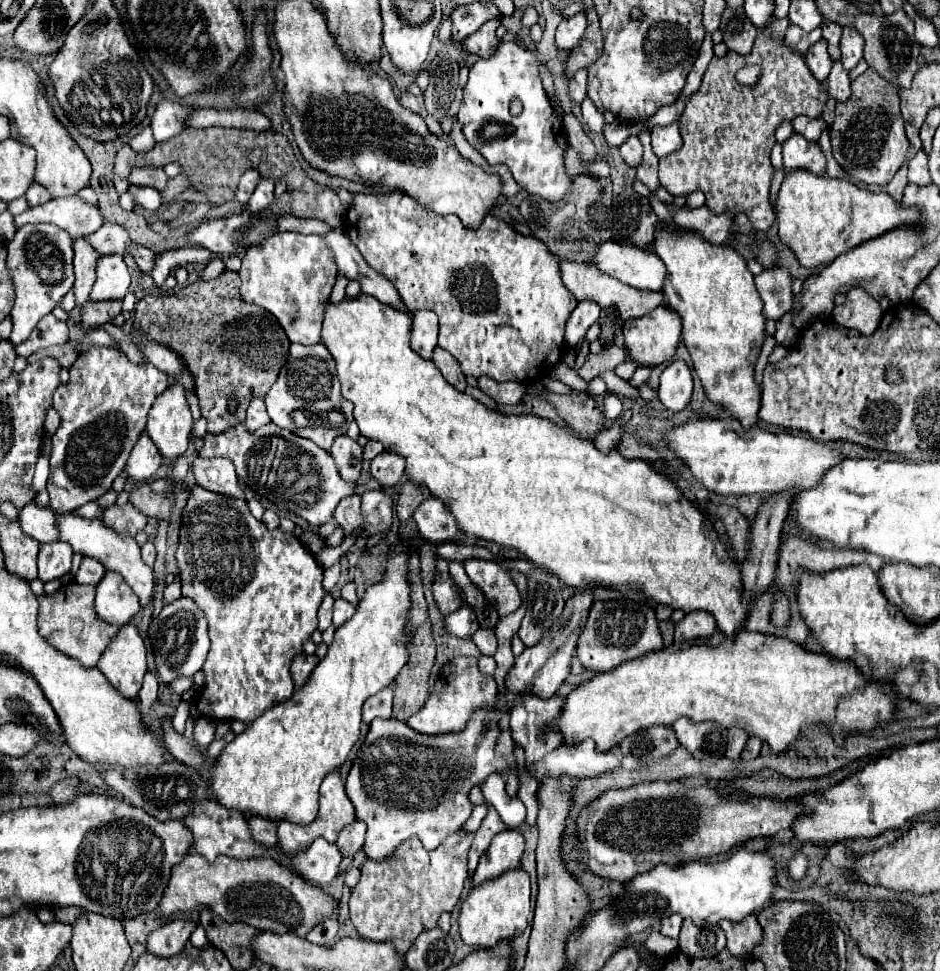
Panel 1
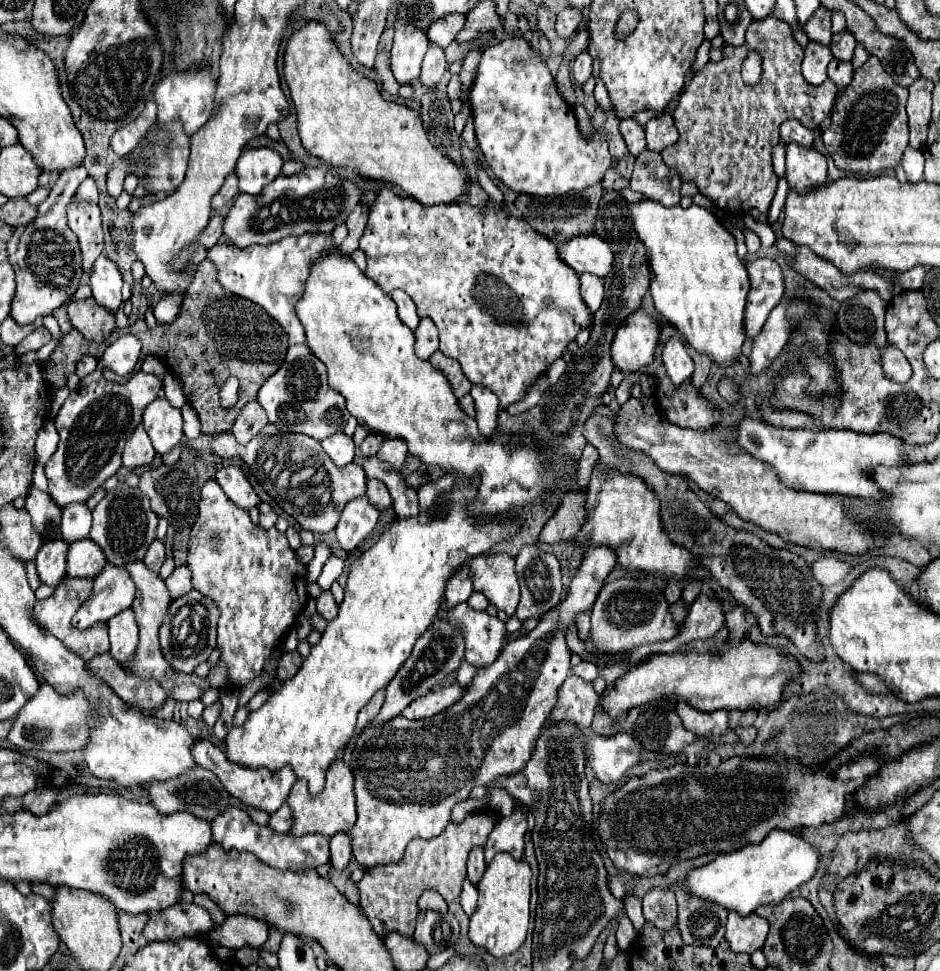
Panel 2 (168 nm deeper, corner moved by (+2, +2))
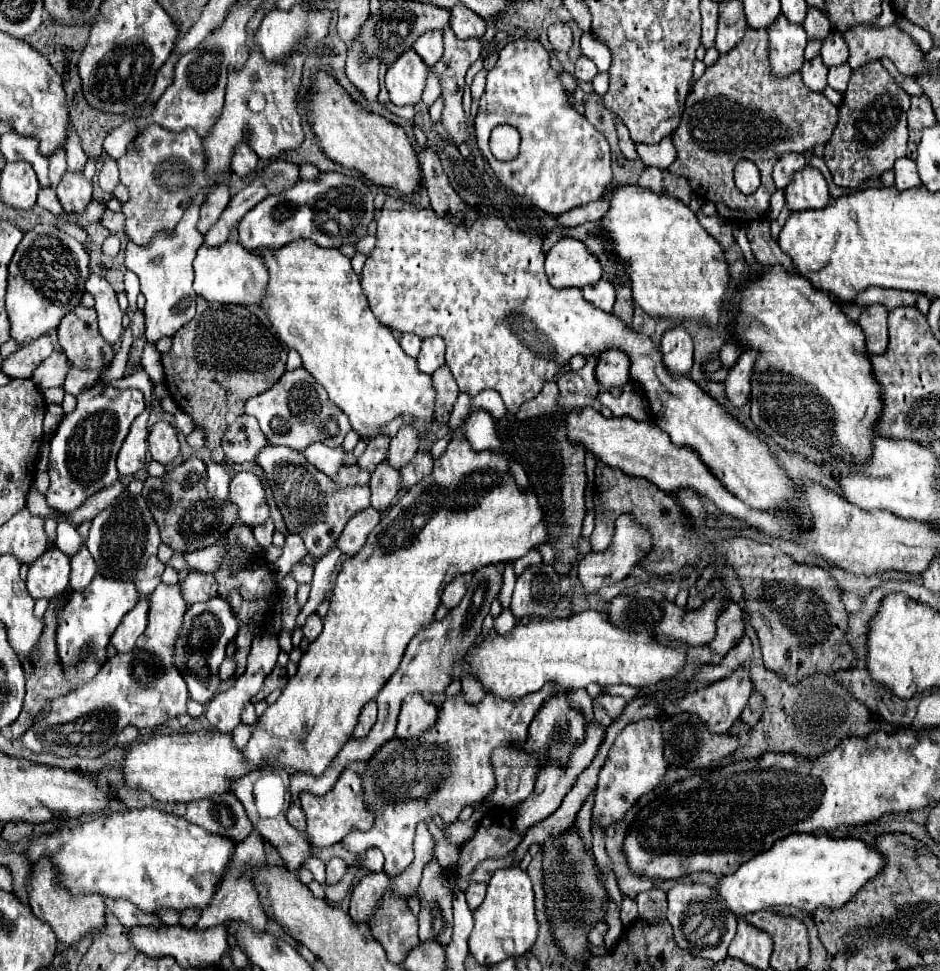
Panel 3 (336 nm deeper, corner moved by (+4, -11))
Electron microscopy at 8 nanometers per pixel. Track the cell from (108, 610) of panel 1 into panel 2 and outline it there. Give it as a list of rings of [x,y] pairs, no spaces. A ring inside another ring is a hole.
[[[106,564],[104,572],[94,578],[90,598],[72,616],[72,626],[86,630],[98,622],[108,622],[112,616],[130,608],[136,586],[124,568]]]

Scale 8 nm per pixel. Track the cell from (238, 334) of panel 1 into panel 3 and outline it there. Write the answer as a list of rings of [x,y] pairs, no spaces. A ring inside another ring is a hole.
[[[198,297],[196,301],[196,315],[190,323],[186,323],[176,335],[172,349],[168,353],[162,353],[162,365],[164,365],[164,379],[170,397],[182,409],[188,413],[198,429],[204,431],[204,445],[208,449],[220,447],[220,439],[224,431],[240,417],[244,415],[244,403],[260,395],[262,391],[270,389],[286,371],[286,347],[282,339],[272,333],[258,315],[254,315],[250,309],[242,305],[222,305],[222,303],[210,303],[204,297]]]

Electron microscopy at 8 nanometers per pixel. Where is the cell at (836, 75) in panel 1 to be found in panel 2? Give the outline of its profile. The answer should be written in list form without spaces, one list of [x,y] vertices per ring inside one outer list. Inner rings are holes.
[[[832,60],[828,64],[828,78],[842,90],[850,84],[852,80],[852,64],[850,62],[840,62],[840,60]]]

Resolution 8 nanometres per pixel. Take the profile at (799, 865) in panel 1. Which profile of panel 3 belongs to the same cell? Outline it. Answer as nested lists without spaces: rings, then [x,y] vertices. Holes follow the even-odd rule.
[[[794,833],[790,837],[782,837],[774,849],[742,863],[732,875],[720,877],[714,889],[726,901],[726,907],[738,917],[772,909],[776,905],[794,905],[814,913],[820,905],[834,909],[850,901],[880,869],[882,855],[874,845],[866,845],[860,839],[832,839],[828,835]]]

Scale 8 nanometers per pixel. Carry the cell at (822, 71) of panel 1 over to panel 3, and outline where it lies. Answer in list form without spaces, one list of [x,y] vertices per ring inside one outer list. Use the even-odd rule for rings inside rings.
[[[816,55],[812,61],[806,61],[804,67],[800,69],[802,81],[812,89],[812,91],[824,91],[826,89],[826,75],[828,67],[822,65],[820,55]]]

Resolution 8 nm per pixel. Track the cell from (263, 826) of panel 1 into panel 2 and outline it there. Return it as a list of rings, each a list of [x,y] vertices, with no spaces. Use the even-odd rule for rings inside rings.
[[[282,804],[282,808],[274,814],[270,814],[270,828],[272,832],[288,832],[292,826],[292,810],[288,804]]]

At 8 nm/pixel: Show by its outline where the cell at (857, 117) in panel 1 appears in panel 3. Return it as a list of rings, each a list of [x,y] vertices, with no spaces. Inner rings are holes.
[[[872,61],[852,71],[850,85],[838,111],[838,125],[826,143],[824,161],[838,187],[858,189],[864,179],[880,177],[894,167],[894,161],[906,155],[906,111],[910,97],[894,83],[880,61]]]

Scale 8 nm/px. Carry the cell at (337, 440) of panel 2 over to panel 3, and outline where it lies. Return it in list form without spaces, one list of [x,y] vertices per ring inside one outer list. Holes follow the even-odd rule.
[[[312,443],[304,455],[306,459],[320,469],[322,473],[326,473],[328,477],[336,477],[338,471],[344,467],[344,449],[342,447],[326,447],[322,443]]]

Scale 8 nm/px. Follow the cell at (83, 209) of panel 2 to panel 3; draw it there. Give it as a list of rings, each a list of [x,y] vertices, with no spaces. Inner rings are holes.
[[[66,173],[56,189],[58,201],[66,213],[84,213],[92,201],[92,183],[82,173]]]

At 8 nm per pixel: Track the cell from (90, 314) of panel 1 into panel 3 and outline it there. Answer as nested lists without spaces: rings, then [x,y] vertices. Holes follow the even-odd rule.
[[[82,305],[62,319],[58,325],[58,339],[70,363],[78,369],[100,371],[114,357],[112,345],[100,335],[96,311]]]

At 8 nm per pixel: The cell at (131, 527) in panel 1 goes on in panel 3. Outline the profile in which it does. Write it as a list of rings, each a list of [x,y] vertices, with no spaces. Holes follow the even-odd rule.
[[[120,493],[120,497],[110,507],[100,511],[94,517],[86,539],[86,547],[98,563],[98,573],[102,577],[110,577],[118,581],[134,581],[138,569],[146,565],[148,557],[156,555],[158,545],[160,545],[158,525],[152,519],[146,501],[140,495],[132,495],[132,493]]]

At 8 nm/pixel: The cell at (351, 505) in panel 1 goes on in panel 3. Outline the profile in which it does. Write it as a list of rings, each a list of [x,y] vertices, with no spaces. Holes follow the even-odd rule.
[[[368,507],[360,513],[356,513],[344,527],[340,539],[338,539],[338,549],[346,555],[346,557],[352,557],[354,553],[358,553],[364,543],[366,543],[366,537],[368,533],[378,525],[378,519],[380,519],[380,513],[374,509],[374,507]]]

